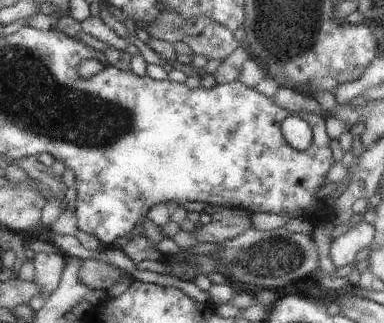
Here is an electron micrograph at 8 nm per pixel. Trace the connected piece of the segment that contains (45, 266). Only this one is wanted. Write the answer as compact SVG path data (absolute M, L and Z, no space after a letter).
M35 253L32 265L34 275L32 282L39 287L39 297L46 298L51 295L60 281L60 276L65 265L63 254Z

